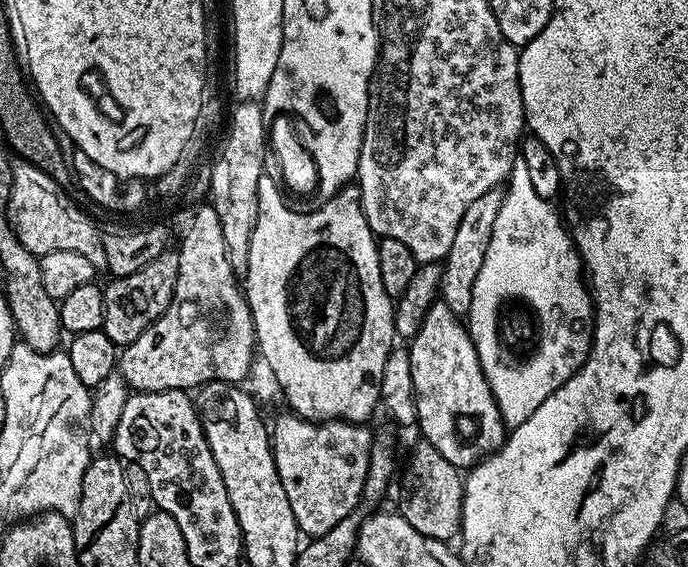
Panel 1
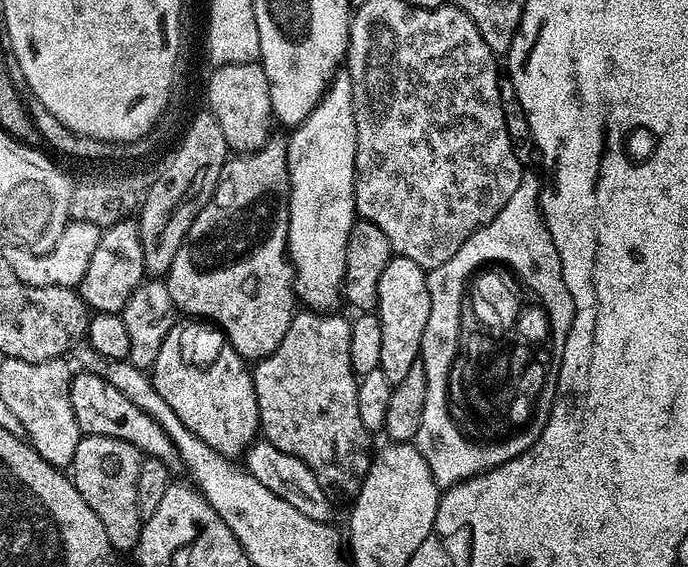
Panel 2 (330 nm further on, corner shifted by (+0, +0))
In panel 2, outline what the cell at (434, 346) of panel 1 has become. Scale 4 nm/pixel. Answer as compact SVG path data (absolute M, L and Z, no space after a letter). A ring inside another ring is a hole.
M393 255L392 260L382 272L382 282L378 284L378 298L380 306L378 315L382 322L382 358L380 369L386 378L395 386L401 384L410 374L410 370L417 367L420 360L420 347L422 346L422 330L426 330L426 320L430 318L430 290L426 270L418 266L418 262L410 262L410 258Z

